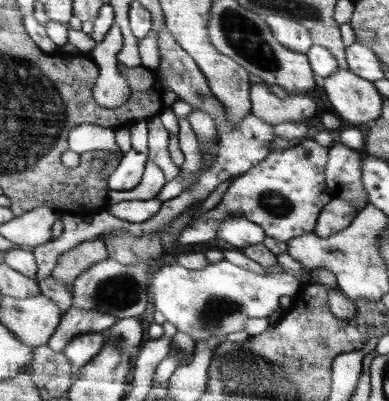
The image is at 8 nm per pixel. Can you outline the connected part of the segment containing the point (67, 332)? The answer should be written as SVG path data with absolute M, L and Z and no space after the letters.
M70 307L65 311L57 332L46 344L51 350L61 352L67 348L68 342L81 334L102 333L111 329L118 321L117 317L97 310L85 310Z

